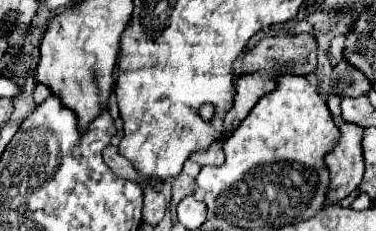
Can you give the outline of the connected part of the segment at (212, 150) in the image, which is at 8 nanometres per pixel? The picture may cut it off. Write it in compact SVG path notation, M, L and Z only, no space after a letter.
M217 139L207 151L191 153L189 159L199 163L199 165L221 165L225 161L225 155L223 155L223 149L221 149L221 139Z

